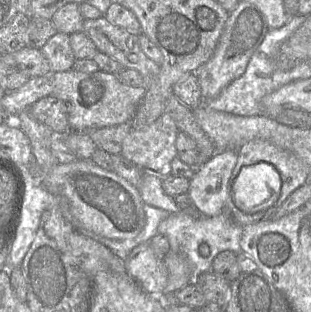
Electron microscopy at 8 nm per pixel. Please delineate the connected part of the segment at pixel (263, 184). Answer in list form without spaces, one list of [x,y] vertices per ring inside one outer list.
[[[258,162],[242,167],[231,183],[232,202],[244,213],[258,213],[275,205],[281,188],[282,179],[276,167]]]

